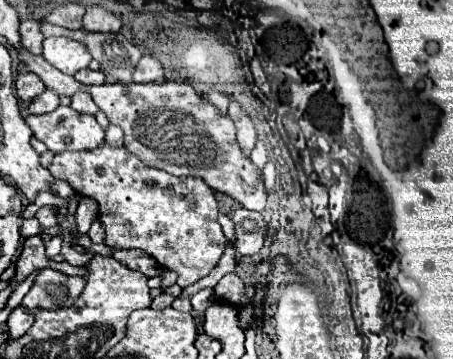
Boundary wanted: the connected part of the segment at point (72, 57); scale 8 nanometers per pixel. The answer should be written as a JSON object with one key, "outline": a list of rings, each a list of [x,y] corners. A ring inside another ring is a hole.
{"outline":[[[47,37],[43,43],[43,57],[67,75],[75,75],[79,69],[89,67],[93,59],[83,43],[69,37]]]}

